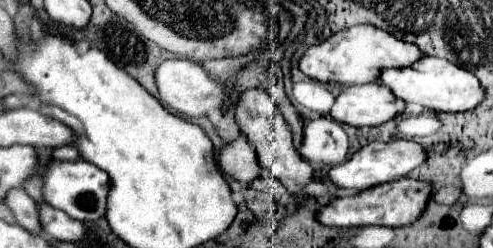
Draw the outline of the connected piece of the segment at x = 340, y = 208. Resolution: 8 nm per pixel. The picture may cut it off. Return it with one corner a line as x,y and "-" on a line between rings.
398,179
384,185
370,187
366,191
360,191
356,195
338,197
330,205
322,207
318,211
318,219
324,225
334,227
366,227
366,225
390,225
390,227
402,227
412,225
422,217
422,209
426,209
426,201
430,199
432,185
428,181
416,181
416,179

